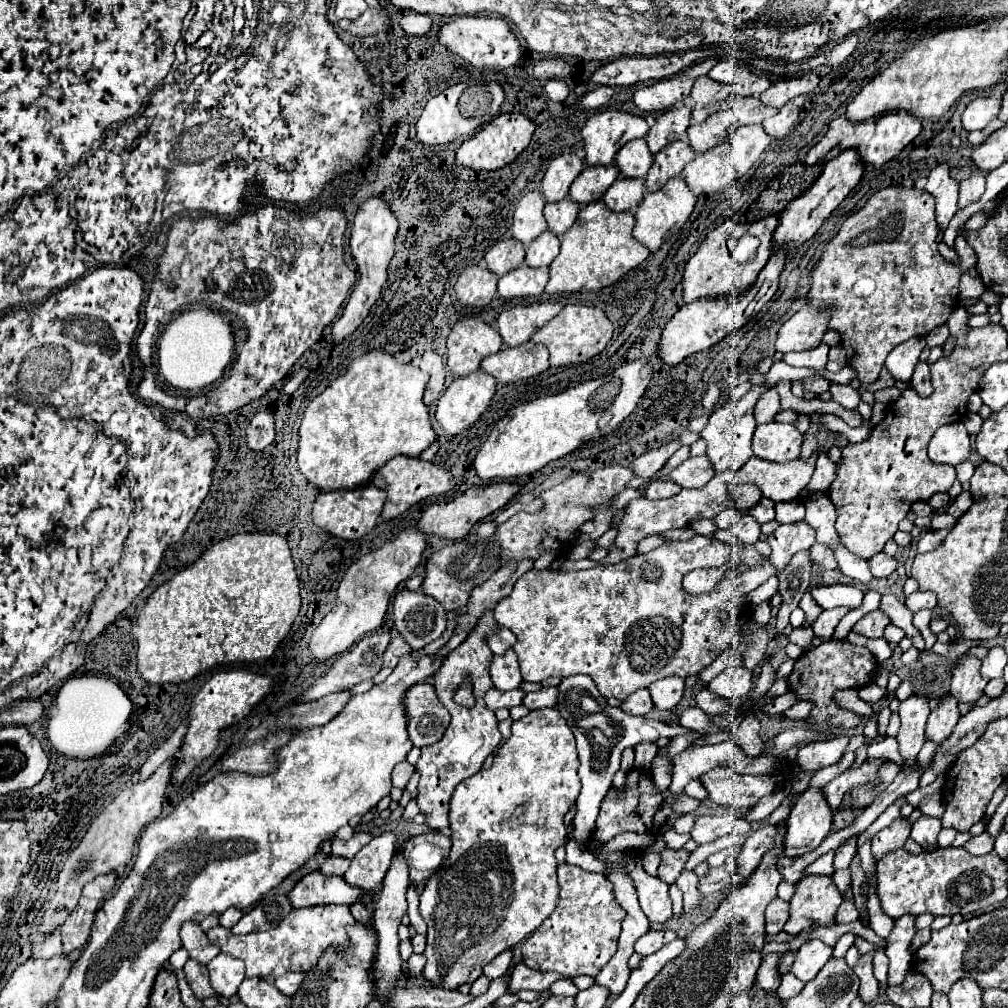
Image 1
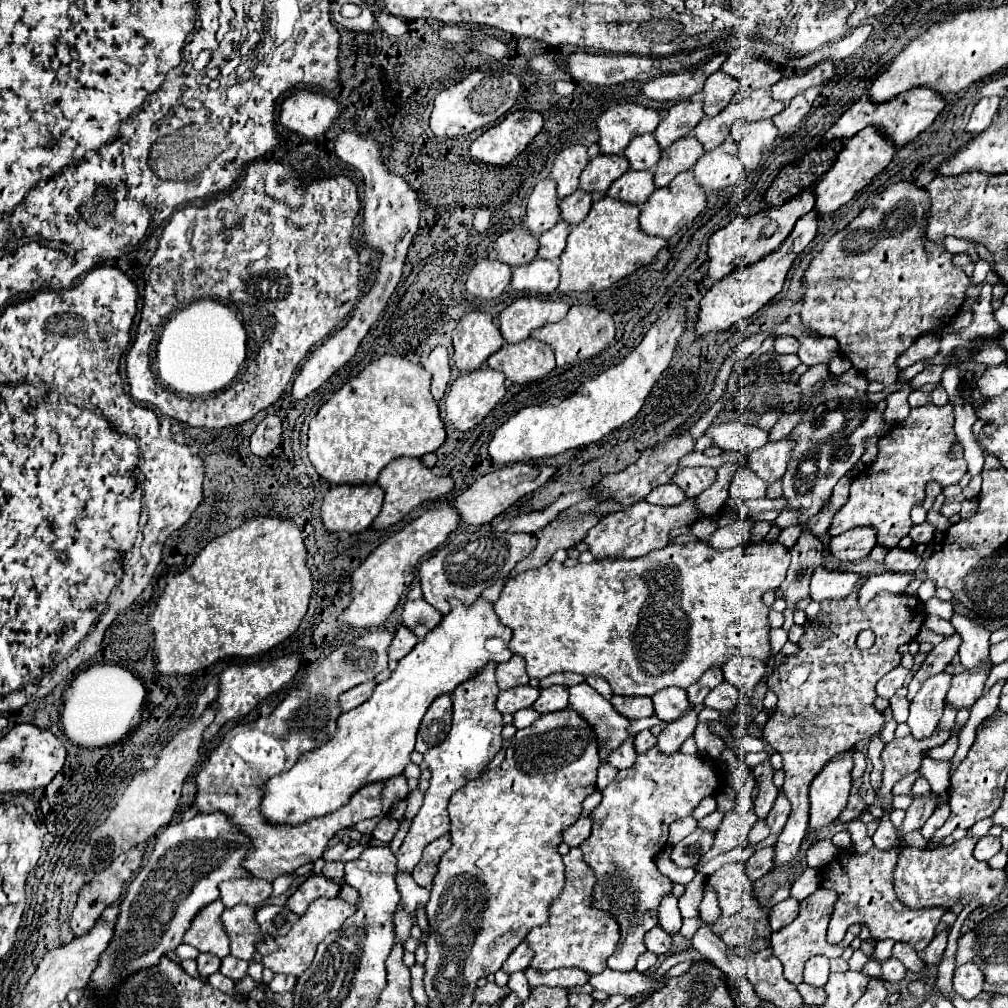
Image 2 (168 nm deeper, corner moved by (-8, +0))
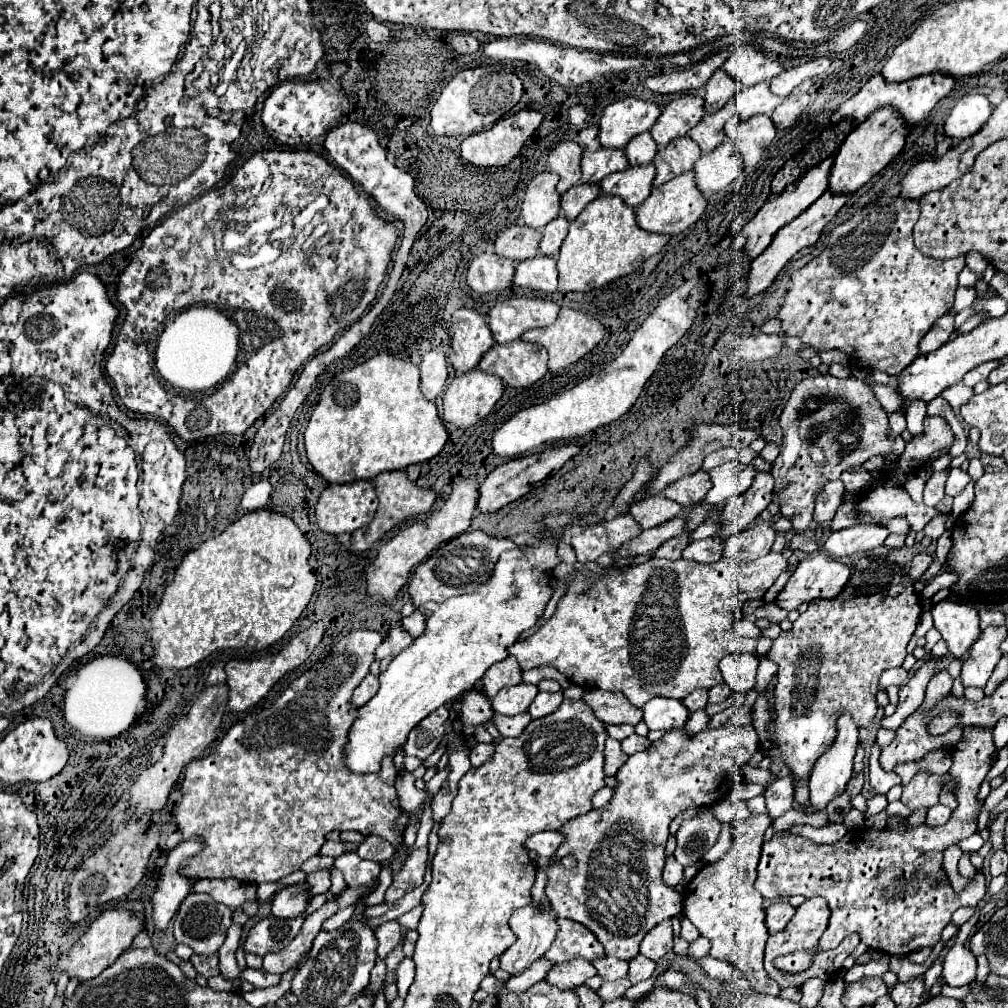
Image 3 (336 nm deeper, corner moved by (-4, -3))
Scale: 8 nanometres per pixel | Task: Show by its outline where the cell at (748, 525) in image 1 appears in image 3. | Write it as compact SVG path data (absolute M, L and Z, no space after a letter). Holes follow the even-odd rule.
M715 537L691 541L687 545L687 549L683 551L683 559L691 559L691 561L699 561L699 563L715 563L723 555L723 545L725 543Z

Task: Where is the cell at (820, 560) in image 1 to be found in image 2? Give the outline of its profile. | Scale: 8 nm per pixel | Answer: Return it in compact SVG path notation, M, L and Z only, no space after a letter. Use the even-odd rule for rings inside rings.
M851 528L849 532L831 538L829 550L837 560L857 562L865 558L875 544L877 544L875 528Z

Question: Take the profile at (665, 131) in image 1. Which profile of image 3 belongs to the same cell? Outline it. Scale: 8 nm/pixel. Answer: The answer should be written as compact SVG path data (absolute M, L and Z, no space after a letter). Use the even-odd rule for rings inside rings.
M693 93L681 95L663 109L657 123L651 129L651 135L655 143L663 147L669 141L687 135L689 129L701 121L701 117L703 117L703 99Z

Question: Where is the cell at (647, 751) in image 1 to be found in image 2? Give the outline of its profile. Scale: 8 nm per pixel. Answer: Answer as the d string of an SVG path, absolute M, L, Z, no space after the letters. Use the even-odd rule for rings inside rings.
M643 730L643 732L639 732L639 734L635 736L633 744L635 744L635 750L637 750L637 752L645 752L645 750L649 750L651 746L657 744L657 738L655 738L649 730Z

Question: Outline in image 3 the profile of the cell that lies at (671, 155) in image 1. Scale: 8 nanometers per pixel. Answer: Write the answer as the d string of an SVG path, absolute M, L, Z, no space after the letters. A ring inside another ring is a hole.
M679 137L671 141L665 147L659 147L653 163L657 169L657 177L653 181L655 187L667 183L669 179L677 177L679 173L685 173L693 169L695 161L701 157L701 149L691 141L691 137Z

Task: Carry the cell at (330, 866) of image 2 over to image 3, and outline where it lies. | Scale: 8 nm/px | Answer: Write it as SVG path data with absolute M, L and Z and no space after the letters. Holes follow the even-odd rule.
M315 871L315 873L307 875L307 883L311 885L311 893L325 893L331 887L331 873Z

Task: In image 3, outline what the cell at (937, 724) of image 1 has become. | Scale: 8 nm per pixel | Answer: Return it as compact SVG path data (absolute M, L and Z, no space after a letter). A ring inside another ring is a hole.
M987 627L983 629L983 635L979 637L979 643L971 647L967 659L961 667L961 683L963 687L979 687L983 689L987 679L991 677L997 661L1001 659L999 645L1007 637L1005 627Z

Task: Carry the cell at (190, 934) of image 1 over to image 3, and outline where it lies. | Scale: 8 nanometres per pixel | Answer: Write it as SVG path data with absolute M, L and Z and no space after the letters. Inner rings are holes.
M193 893L183 901L183 907L179 909L179 913L173 919L173 935L177 943L189 945L195 953L199 955L215 955L219 951L219 947L223 945L225 937L227 937L227 929L233 923L231 921L233 913L229 907L217 903L213 897L209 897L207 893Z

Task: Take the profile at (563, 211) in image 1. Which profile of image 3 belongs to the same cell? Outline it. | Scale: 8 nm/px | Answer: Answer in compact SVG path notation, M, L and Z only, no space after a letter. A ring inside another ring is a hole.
M575 185L561 195L561 213L567 221L573 221L585 207L601 193L599 185Z

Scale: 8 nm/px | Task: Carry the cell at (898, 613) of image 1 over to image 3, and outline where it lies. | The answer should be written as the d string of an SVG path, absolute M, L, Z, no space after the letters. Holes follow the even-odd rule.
M939 671L927 685L927 691L925 691L925 699L923 699L923 713L929 713L941 699L945 699L951 691L951 685L953 685L953 679L949 677L947 671Z

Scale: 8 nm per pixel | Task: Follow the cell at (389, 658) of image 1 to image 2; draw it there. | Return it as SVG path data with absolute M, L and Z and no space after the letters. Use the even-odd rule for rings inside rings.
M401 626L397 630L397 634L395 634L389 650L387 650L389 652L389 660L401 660L403 656L407 656L413 650L415 644L417 644L417 638L413 636L413 632L407 630L405 626Z

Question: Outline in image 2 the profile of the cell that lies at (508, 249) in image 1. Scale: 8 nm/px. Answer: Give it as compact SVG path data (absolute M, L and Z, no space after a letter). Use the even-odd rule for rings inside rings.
M515 228L509 230L505 234L501 234L495 240L495 250L497 250L497 258L509 266L521 266L521 264L529 264L535 256L537 256L537 244L539 240L535 238L535 234L531 234L525 228Z

